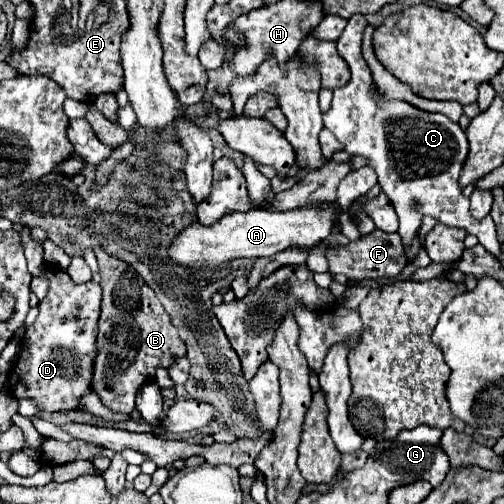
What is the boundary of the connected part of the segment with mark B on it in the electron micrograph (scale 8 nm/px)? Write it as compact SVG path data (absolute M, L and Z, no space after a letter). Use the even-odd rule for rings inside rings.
M101 248L95 250L95 256L99 260L103 304L91 388L109 410L131 414L135 410L135 396L143 384L155 380L157 368L169 370L179 356L185 356L185 344L179 340L179 330L171 324L153 288L131 266L105 254Z

